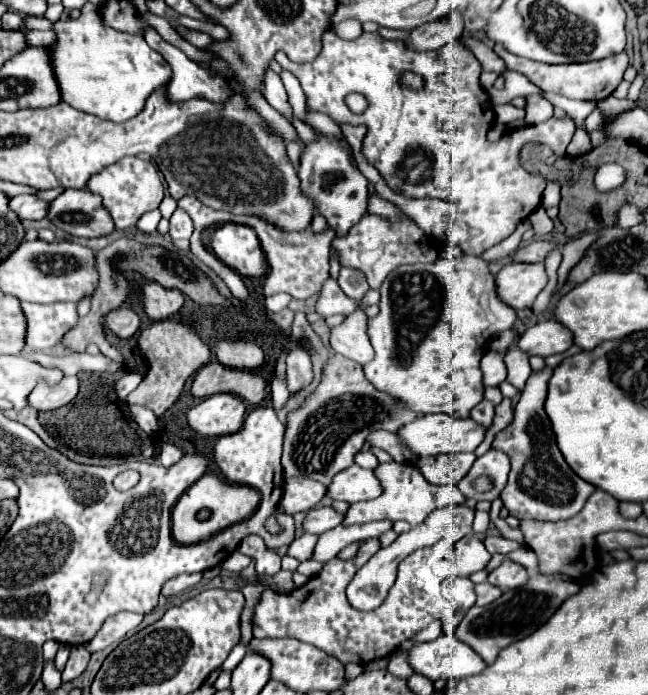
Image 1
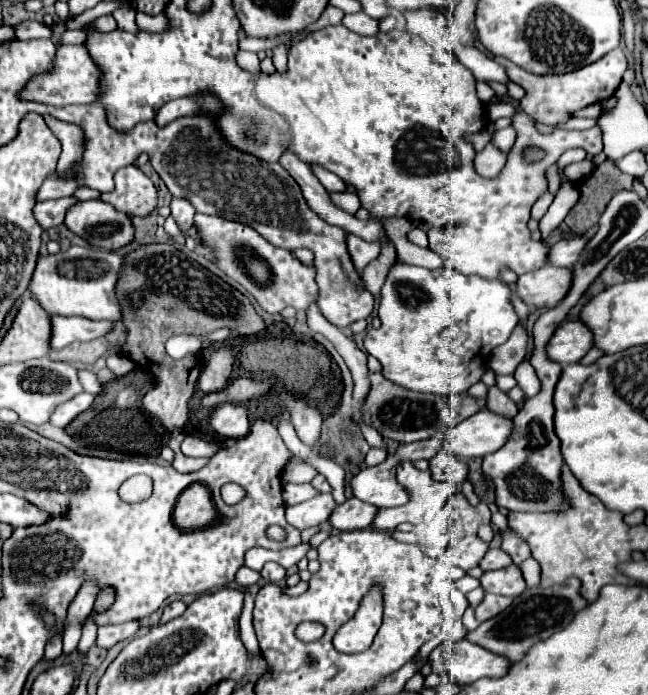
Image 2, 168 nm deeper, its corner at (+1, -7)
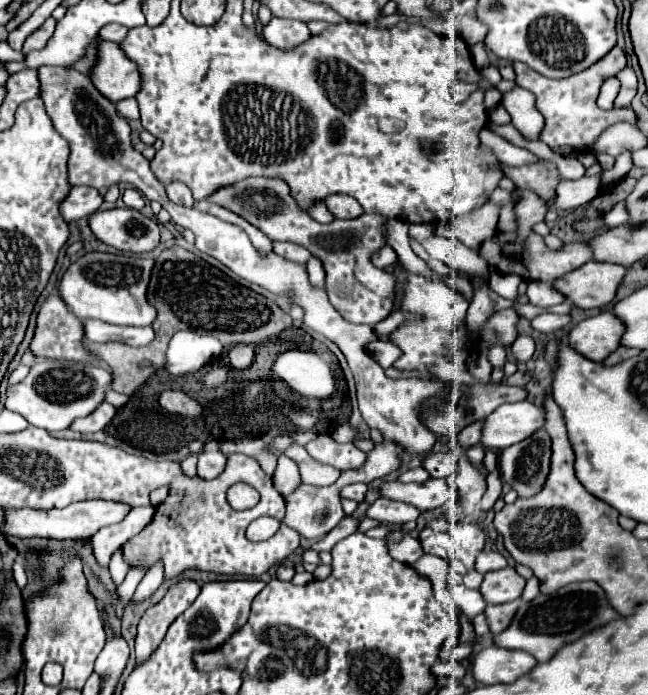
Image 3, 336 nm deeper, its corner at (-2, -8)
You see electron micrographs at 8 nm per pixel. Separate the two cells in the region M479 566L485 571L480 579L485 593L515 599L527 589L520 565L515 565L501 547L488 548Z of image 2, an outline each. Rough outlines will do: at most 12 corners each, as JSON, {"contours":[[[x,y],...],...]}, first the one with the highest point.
{"contours":[[[488,548],[480,560],[484,571],[513,564],[502,548]],[[520,565],[485,571],[485,593],[515,599],[527,589]]]}

